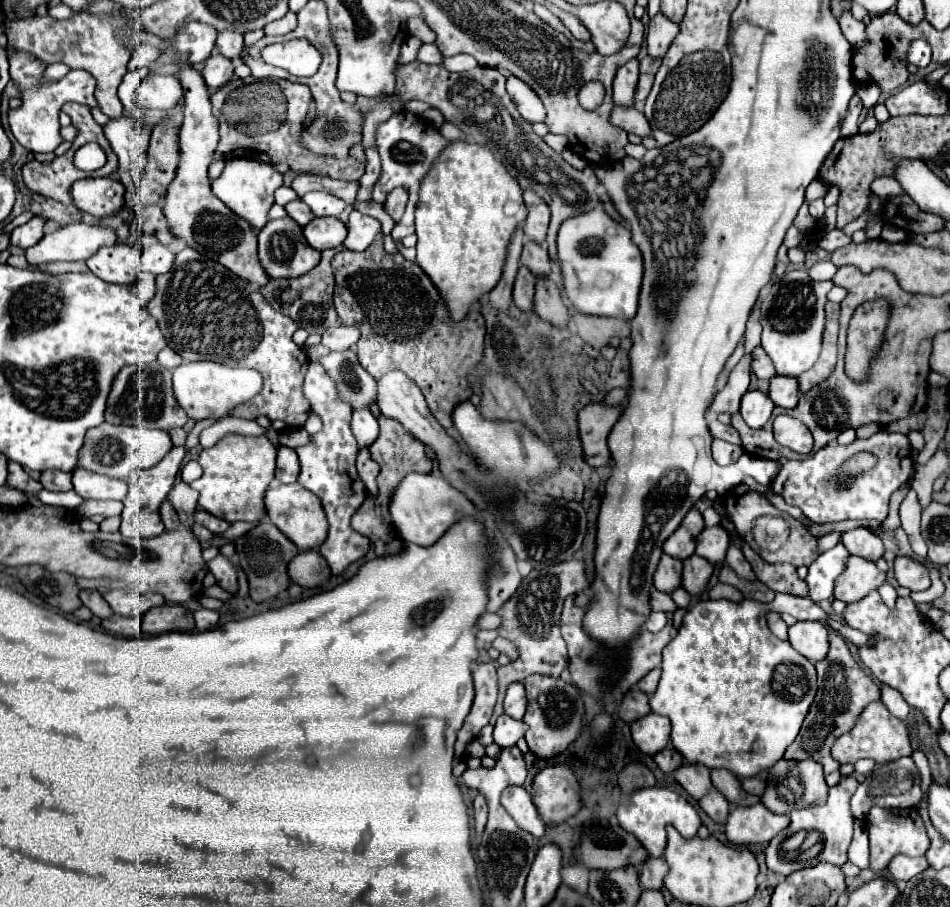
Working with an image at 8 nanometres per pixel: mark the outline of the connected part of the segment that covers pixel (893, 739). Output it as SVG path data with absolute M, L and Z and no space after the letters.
M882 699L872 701L868 707L864 707L862 715L858 717L856 725L838 737L838 741L832 745L832 757L840 763L856 763L858 759L872 759L876 763L890 763L900 757L910 757L912 745L908 741L908 727L902 719L894 717Z

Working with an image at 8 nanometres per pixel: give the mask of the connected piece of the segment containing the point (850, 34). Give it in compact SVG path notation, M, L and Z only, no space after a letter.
M844 13L840 17L840 27L842 27L842 33L844 37L848 39L848 43L854 47L854 49L860 49L862 45L870 43L868 41L868 35L866 35L866 25L862 21L856 21L850 13Z

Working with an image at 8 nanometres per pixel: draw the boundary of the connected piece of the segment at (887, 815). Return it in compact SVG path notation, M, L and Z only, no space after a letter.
M882 807L870 809L866 817L866 831L870 835L870 869L872 871L884 871L892 861L892 857L898 853L920 857L930 847L930 839L926 835L926 829L916 809L882 809Z

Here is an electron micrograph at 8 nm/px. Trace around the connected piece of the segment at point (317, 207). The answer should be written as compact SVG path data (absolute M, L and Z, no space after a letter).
M312 191L302 197L302 201L314 211L316 217L338 217L346 203L340 197L334 197L326 191Z

